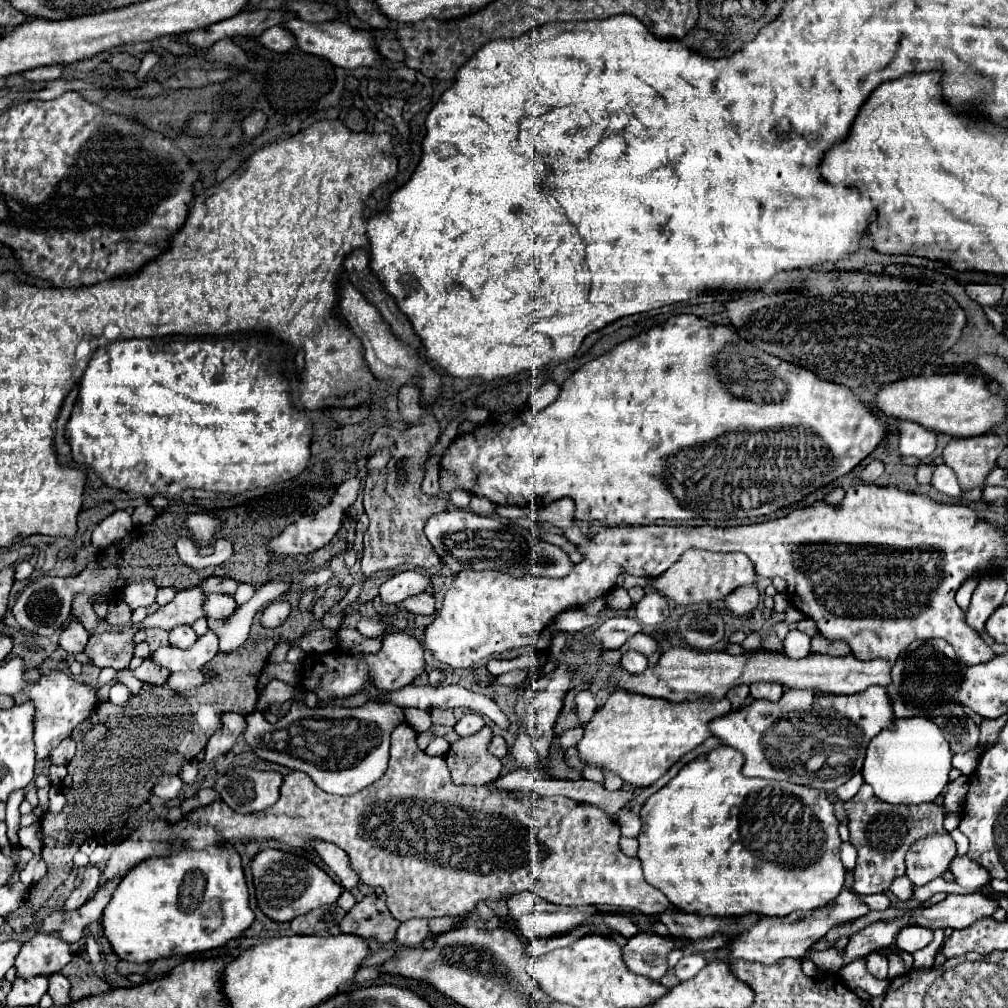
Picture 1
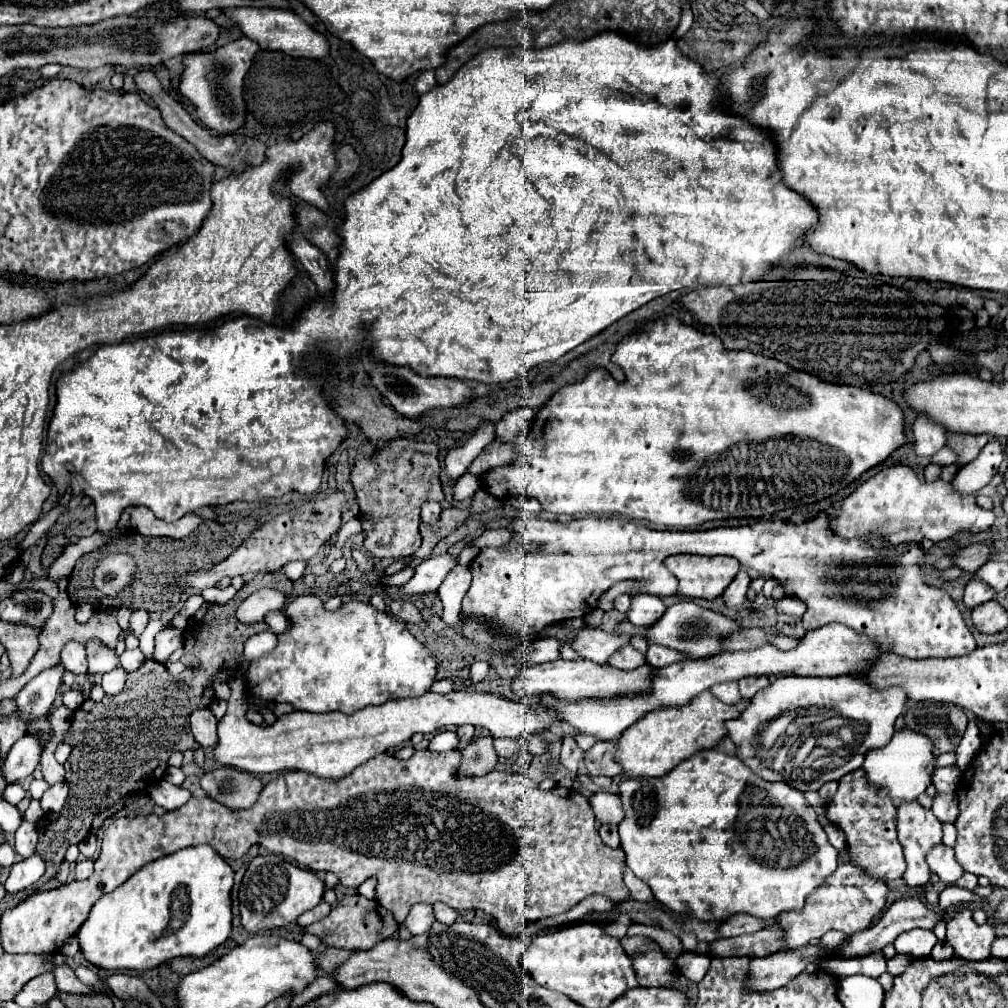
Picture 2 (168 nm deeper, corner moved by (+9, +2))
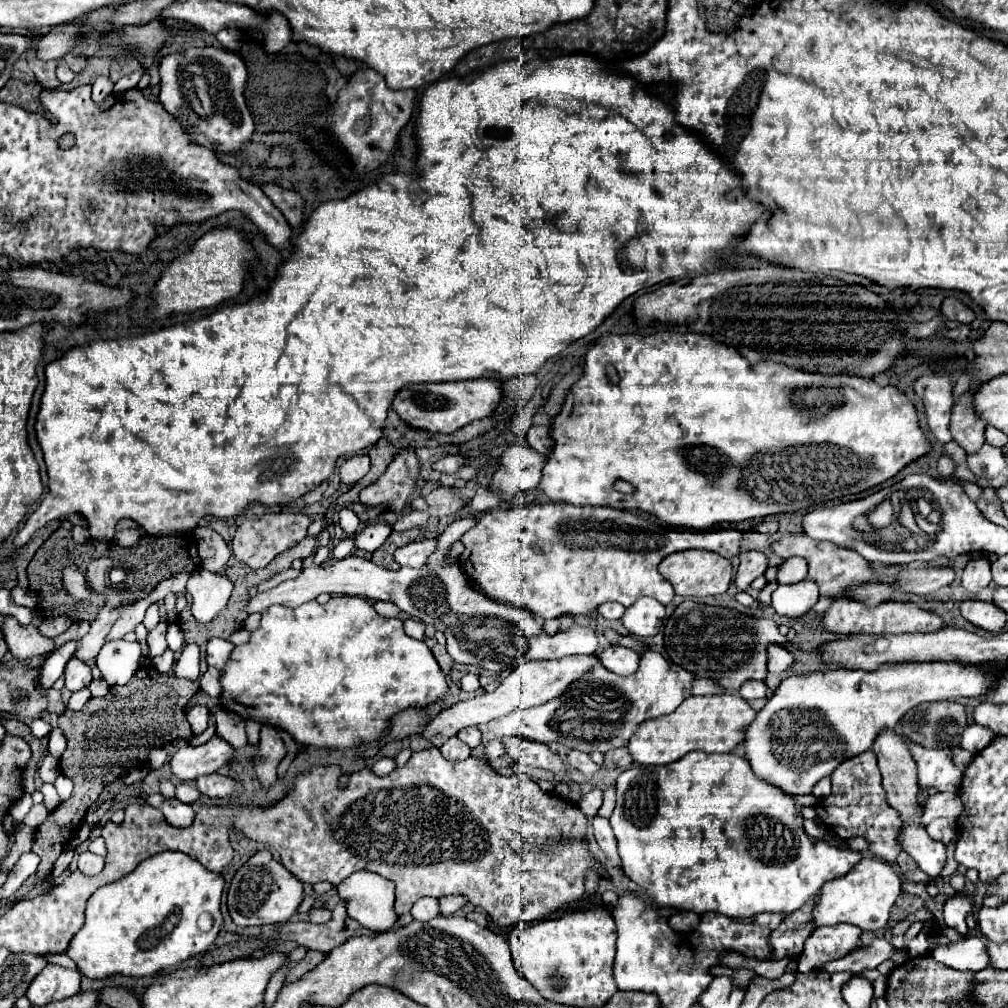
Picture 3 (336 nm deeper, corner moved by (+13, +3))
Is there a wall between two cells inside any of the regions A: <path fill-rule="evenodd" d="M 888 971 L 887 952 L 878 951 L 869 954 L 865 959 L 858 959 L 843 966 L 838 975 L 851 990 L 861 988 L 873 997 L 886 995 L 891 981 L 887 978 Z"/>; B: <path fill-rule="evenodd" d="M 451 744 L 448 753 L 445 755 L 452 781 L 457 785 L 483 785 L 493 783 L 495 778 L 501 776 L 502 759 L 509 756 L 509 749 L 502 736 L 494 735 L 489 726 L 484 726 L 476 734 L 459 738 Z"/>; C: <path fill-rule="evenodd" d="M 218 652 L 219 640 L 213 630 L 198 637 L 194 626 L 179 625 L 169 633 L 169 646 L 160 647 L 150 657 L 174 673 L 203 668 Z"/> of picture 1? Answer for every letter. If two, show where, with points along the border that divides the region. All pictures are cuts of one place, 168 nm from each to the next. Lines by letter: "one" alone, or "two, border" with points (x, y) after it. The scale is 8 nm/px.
A: two, border (865, 959), (865, 967), (873, 975), (879, 978), (886, 978)
B: two, border (495, 735), (489, 741), (488, 751), (501, 759)
C: two, border (199, 637), (187, 648), (169, 646)

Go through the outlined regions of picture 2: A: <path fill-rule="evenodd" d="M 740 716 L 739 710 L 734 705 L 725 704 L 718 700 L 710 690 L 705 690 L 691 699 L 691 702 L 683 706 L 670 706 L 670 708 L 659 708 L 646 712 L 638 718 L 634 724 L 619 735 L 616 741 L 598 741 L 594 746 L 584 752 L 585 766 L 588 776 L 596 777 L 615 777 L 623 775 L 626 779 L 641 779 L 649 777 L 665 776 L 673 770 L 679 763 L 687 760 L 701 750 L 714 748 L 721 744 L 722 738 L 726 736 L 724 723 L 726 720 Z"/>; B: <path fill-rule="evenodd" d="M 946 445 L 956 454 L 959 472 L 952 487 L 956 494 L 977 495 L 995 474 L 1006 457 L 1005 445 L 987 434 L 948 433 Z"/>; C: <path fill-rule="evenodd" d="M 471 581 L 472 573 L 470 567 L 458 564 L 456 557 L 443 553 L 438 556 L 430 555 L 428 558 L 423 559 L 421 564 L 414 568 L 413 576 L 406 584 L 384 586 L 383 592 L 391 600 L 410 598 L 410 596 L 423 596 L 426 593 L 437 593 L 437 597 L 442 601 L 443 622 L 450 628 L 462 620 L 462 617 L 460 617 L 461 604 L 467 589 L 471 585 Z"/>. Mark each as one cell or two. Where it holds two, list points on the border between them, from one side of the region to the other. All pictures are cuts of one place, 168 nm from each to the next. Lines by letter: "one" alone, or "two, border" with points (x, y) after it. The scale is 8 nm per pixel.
A: two, border (615, 741), (613, 758), (621, 768), (622, 774)
B: two, border (991, 438), (971, 461), (959, 467)
C: two, border (457, 563), (444, 576), (437, 588), (437, 592)

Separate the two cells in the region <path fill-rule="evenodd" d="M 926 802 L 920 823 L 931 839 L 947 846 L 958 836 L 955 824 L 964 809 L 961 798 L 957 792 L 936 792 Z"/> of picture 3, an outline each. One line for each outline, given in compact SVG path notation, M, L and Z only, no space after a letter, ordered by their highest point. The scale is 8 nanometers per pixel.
M936 792L936 794L929 795L926 802L920 822L923 827L927 827L937 818L945 818L956 824L964 809L957 792Z
M945 818L934 819L930 825L927 825L926 830L931 839L939 841L945 844L945 846L958 836L955 824Z

